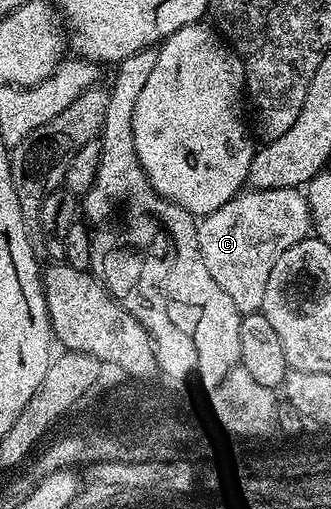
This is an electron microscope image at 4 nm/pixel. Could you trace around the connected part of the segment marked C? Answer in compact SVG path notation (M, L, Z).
M247 189L228 204L198 222L198 243L204 265L220 289L236 304L239 314L257 314L264 304L264 290L276 260L300 240L311 237L310 203L301 189Z

